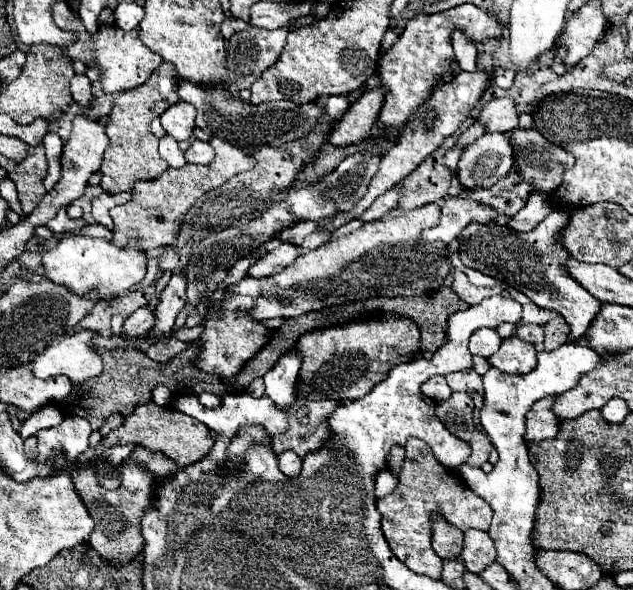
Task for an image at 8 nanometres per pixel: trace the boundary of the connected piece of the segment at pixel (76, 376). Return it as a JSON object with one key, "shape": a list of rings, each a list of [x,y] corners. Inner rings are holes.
{"shape":[[[82,329],[62,341],[44,349],[42,355],[36,355],[30,365],[36,377],[66,375],[72,383],[84,383],[92,377],[98,377],[104,371],[102,355],[92,341],[100,333]]]}

